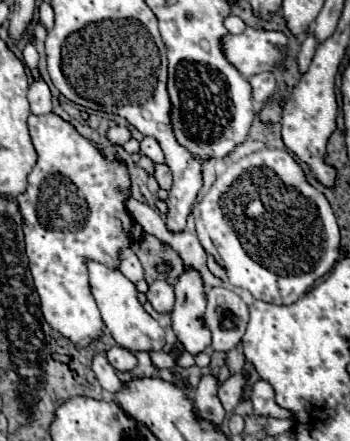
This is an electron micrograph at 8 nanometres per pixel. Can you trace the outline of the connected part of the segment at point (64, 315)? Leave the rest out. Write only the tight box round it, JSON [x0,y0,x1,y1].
[16,112,134,348]

